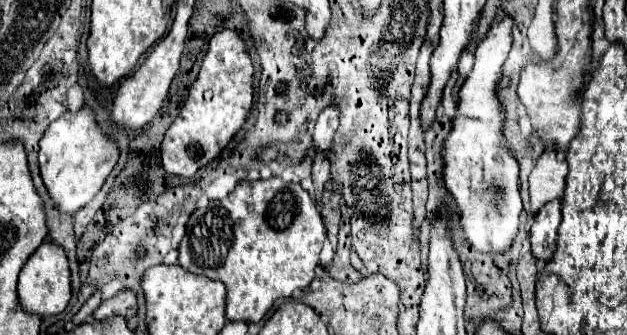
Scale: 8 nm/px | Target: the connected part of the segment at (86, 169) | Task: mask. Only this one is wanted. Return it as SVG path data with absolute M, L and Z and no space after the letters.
M84 106L76 112L64 112L48 126L40 140L38 154L42 180L58 210L66 214L76 214L100 192L106 176L112 172L118 160L120 150L116 140L106 136L98 126L96 114L88 106Z

